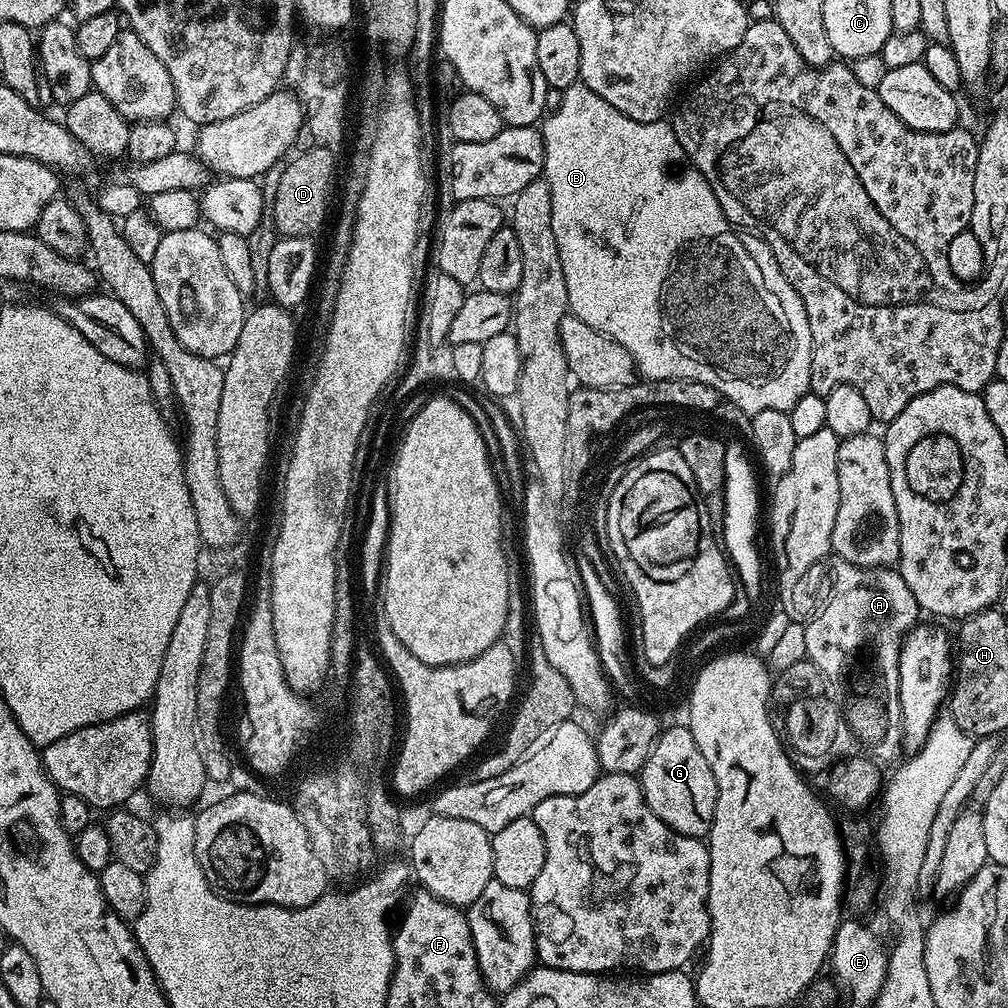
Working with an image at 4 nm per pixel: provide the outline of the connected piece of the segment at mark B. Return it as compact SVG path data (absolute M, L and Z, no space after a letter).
M583 82L563 89L559 96L560 105L557 106L556 112L549 111L542 120L542 179L550 186L550 226L554 226L554 242L558 242L558 254L562 258L562 274L566 274L571 315L582 318L586 326L594 326L594 330L626 346L626 350L634 358L637 373L644 380L690 379L706 383L720 392L723 399L734 402L747 414L758 410L774 410L774 404L786 398L794 398L794 402L798 402L798 398L802 398L803 394L798 392L798 344L794 344L794 334L802 330L802 320L808 319L802 298L782 274L770 246L759 236L741 230L729 222L704 175L688 161L688 155L682 150L671 123L660 128L664 120L632 120L622 114L622 110L614 110L614 106L606 102L606 98L598 98L598 94L594 94L594 90L590 90L590 86Z

